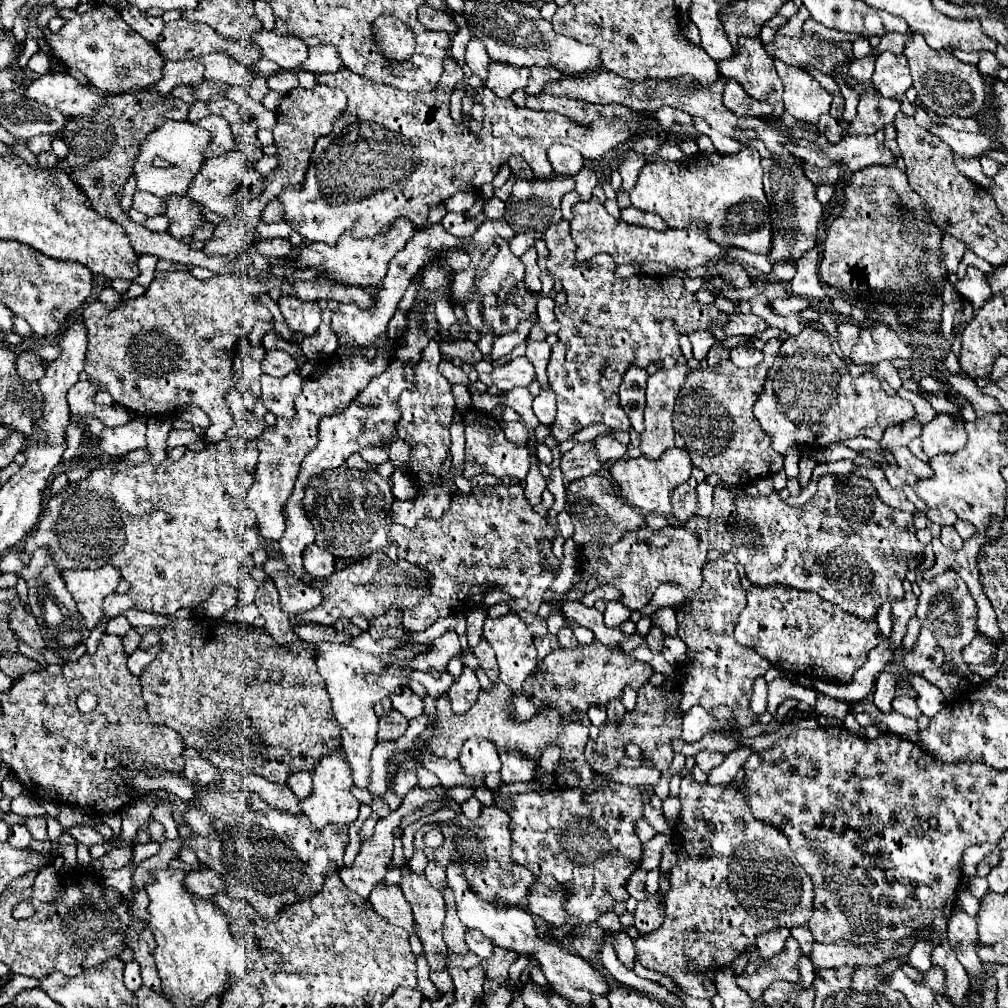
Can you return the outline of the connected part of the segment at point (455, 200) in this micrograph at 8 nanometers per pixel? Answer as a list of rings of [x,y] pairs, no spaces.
[[[458,192],[444,202],[447,211],[465,214],[476,202],[476,194],[474,192]]]

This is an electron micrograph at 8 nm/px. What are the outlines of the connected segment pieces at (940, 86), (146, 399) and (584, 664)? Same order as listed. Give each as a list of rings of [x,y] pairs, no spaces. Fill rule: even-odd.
[[[912,34],[904,54],[910,64],[914,88],[918,90],[918,98],[924,106],[938,112],[940,116],[974,116],[984,108],[986,88],[984,78],[976,66],[960,62],[954,54],[944,54],[928,48],[920,34]]]
[[[164,272],[158,274],[146,292],[138,298],[120,300],[114,310],[108,310],[104,302],[90,302],[82,316],[88,328],[88,352],[84,370],[98,390],[110,392],[116,404],[146,416],[172,414],[184,404],[200,406],[212,424],[212,438],[208,442],[220,442],[226,438],[226,430],[232,426],[232,414],[226,406],[224,392],[234,386],[230,380],[235,345],[248,336],[256,322],[270,322],[270,312],[256,302],[260,292],[278,288],[276,280],[258,280],[250,276],[214,276],[210,280],[196,280],[188,272]]]
[[[594,640],[584,648],[560,648],[550,652],[544,658],[544,666],[534,670],[534,676],[526,680],[522,692],[514,692],[516,720],[528,720],[534,716],[538,706],[558,708],[562,716],[568,716],[572,710],[588,710],[592,704],[608,704],[610,698],[620,698],[626,686],[634,690],[642,688],[654,674],[654,668],[648,662],[630,660],[622,650],[612,650]]]

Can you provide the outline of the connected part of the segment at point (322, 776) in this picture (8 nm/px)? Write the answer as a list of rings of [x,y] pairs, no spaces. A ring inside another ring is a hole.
[[[342,748],[330,752],[328,756],[324,756],[318,764],[318,768],[313,773],[313,791],[310,797],[300,802],[302,812],[306,814],[314,824],[315,828],[321,830],[326,824],[350,824],[358,818],[358,808],[360,802],[352,796],[350,788],[354,786],[350,768],[344,760],[344,752]]]

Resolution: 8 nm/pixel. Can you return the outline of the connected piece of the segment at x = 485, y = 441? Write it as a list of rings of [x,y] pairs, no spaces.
[[[476,410],[464,414],[466,426],[466,458],[464,458],[464,478],[472,478],[476,474],[492,474],[496,478],[516,476],[524,480],[530,470],[530,454],[524,444],[514,444],[502,432],[497,420]]]

